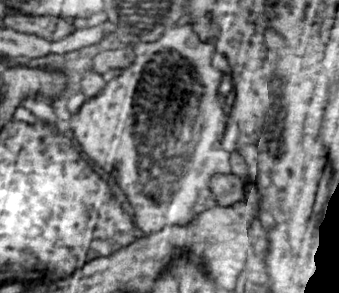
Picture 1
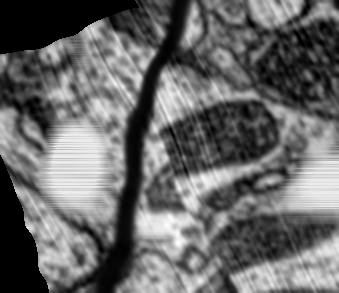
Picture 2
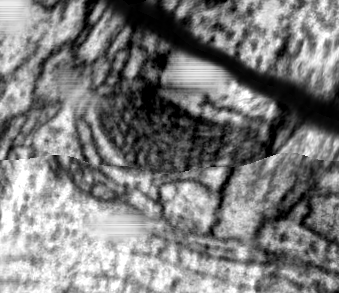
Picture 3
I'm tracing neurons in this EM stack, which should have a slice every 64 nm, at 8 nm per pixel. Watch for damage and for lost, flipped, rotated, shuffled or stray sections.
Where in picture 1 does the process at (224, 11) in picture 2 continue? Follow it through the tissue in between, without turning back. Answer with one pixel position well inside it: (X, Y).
(49, 26)

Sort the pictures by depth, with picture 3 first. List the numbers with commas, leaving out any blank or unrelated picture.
3, 1, 2

